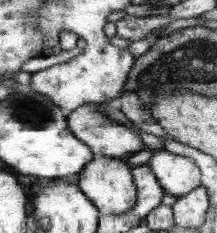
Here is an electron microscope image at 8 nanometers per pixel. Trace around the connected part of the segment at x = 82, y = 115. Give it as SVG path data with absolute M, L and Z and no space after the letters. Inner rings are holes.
M85 105L67 112L70 130L92 148L96 157L129 158L141 152L145 144L139 139L139 135L106 117L101 109L102 105Z

